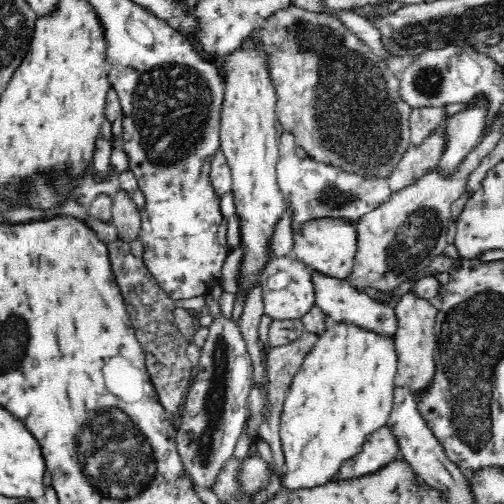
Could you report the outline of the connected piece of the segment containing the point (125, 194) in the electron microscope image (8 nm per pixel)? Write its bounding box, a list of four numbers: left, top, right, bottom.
[111,187,141,243]

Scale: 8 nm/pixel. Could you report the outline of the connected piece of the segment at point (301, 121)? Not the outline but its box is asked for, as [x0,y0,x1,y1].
[253,5,412,177]

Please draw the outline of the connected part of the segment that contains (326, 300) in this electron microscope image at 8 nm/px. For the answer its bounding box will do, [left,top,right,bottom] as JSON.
[310,269,396,336]

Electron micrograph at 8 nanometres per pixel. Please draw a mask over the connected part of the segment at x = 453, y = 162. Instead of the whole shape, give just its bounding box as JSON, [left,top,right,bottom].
[437,95,488,180]

